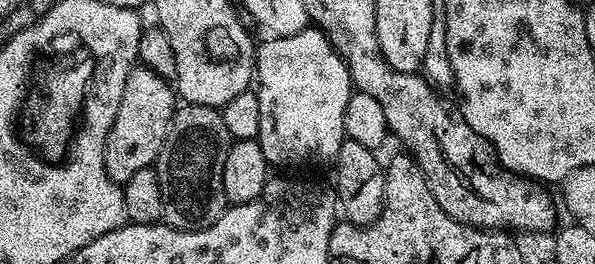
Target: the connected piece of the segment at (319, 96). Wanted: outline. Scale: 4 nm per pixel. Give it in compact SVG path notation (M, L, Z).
M309 25L304 28L303 31L297 33L297 35L286 35L283 37L269 38L269 43L259 44L256 47L256 65L254 68L254 90L258 97L259 106L259 124L258 133L256 139L260 144L262 153L266 157L266 161L273 168L276 167L300 167L303 163L328 163L331 164L335 160L336 155L340 151L340 146L344 144L344 118L346 117L346 109L348 108L348 102L350 97L354 94L354 88L352 85L352 78L350 73L346 69L344 60L332 47L332 42L328 40L327 35L320 30L319 26Z

